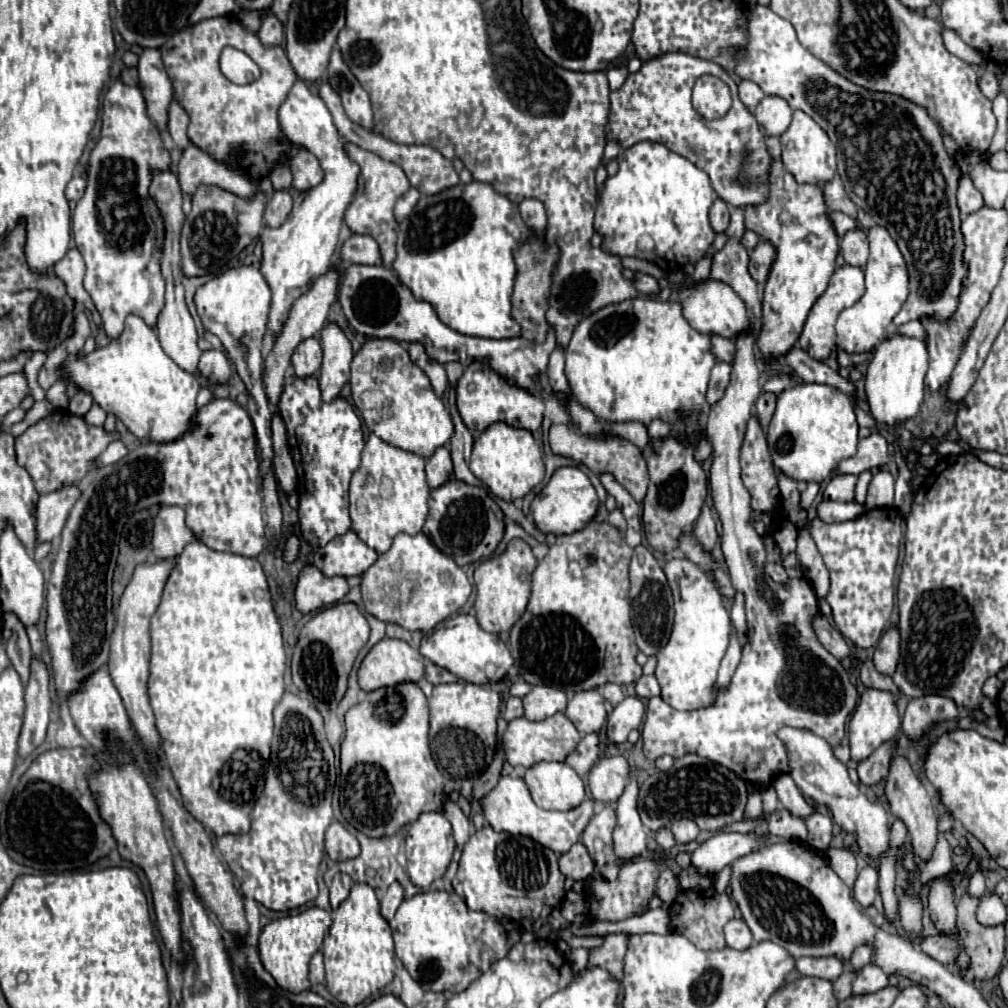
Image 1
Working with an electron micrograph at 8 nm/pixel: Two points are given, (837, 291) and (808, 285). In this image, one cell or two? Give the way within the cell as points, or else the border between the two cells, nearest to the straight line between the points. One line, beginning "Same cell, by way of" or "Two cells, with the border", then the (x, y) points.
Two cells, with the border (797, 346), (797, 341), (802, 335), (804, 324), (808, 319), (812, 306), (826, 291), (830, 278), (837, 268)

